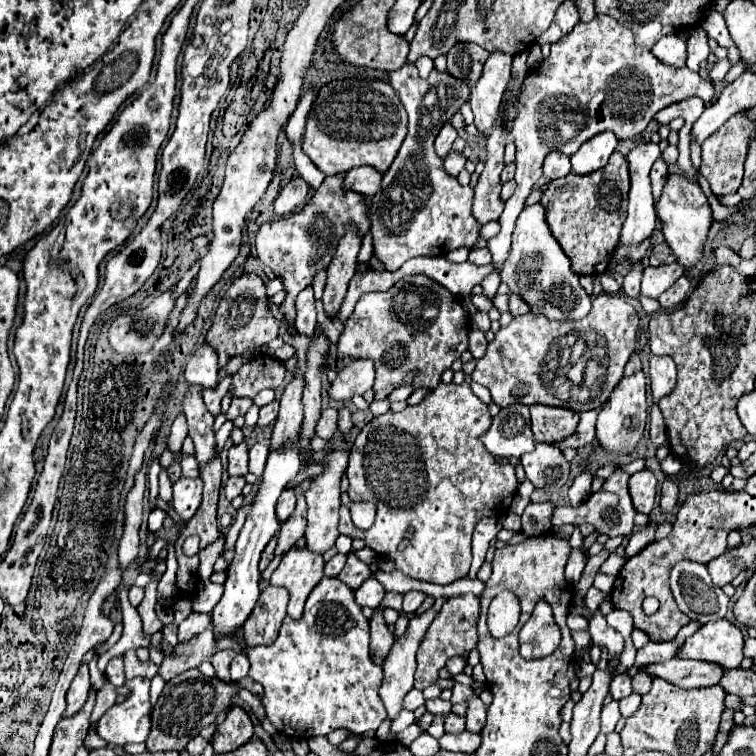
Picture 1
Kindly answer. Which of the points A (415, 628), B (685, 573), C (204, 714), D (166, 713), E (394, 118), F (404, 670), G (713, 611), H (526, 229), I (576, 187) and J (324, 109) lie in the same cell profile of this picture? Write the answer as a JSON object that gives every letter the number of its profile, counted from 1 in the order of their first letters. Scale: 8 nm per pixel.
{"A":1,"B":2,"C":3,"D":3,"E":4,"F":1,"G":2,"H":5,"I":6,"J":4}

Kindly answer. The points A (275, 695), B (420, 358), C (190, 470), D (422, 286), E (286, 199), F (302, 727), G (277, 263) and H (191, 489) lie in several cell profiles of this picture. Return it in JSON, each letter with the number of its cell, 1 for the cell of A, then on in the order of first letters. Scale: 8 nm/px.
{"A":1,"B":2,"C":3,"D":2,"E":4,"F":1,"G":5,"H":6}

